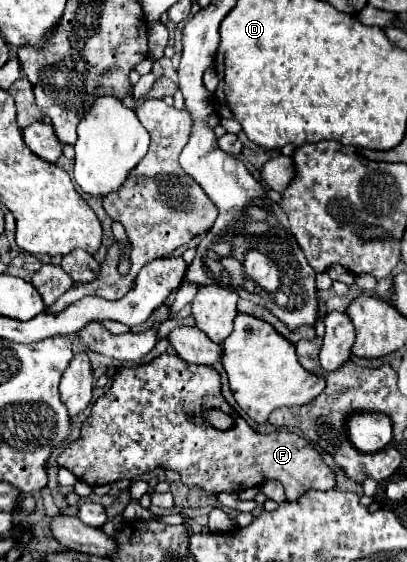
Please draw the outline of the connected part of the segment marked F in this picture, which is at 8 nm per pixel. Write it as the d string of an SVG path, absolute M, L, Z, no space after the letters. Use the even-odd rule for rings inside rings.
M162 354L162 356L158 356L156 360L152 360L152 362L148 362L148 364L140 364L140 366L136 366L136 368L120 368L120 370L116 372L114 380L112 380L112 386L92 404L92 414L82 422L82 430L80 430L80 432L82 432L80 440L74 440L72 444L68 444L68 446L64 448L64 452L58 456L58 466L68 468L78 480L84 480L84 482L90 484L90 486L112 484L112 482L116 482L116 480L136 480L138 476L146 474L148 470L154 470L156 466L164 466L164 468L168 468L168 470L176 470L176 472L182 476L182 484L186 484L186 486L198 486L198 488L202 488L202 490L206 490L206 492L212 492L212 494L218 494L218 492L242 492L242 490L246 490L246 488L260 486L260 484L262 484L264 480L268 480L268 478L274 478L274 480L280 480L280 482L282 482L288 500L298 500L306 490L312 490L312 488L314 488L314 490L332 490L334 484L336 484L332 470L326 466L326 462L322 460L322 456L310 446L310 442L308 442L306 438L302 438L300 434L294 434L294 432L290 432L290 430L278 430L278 432L272 432L272 434L260 434L260 432L252 430L252 428L246 424L246 420L240 418L240 416L228 406L228 402L224 400L224 396L222 396L222 392L220 392L220 374L218 374L212 366L186 364L186 362L180 360L178 356L170 356L170 354ZM210 408L218 408L218 410L230 414L232 420L234 420L234 424L232 424L228 430L216 430L216 428L212 428L212 426L202 418L202 412L204 412L204 410L210 410Z

